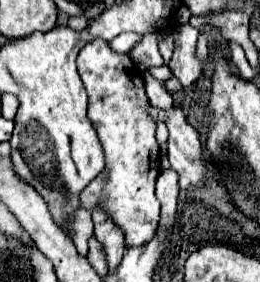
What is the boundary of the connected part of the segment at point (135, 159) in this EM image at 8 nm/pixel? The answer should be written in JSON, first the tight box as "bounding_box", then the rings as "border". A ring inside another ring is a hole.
{"bounding_box":[76,41,160,245],"border":[[[92,41],[90,45],[86,45],[78,53],[76,65],[78,65],[80,79],[84,81],[84,87],[88,91],[88,117],[98,131],[106,155],[106,169],[100,173],[100,177],[94,179],[94,183],[88,185],[88,189],[82,191],[82,207],[84,209],[102,207],[114,219],[114,223],[124,231],[126,245],[146,245],[146,241],[154,237],[160,221],[160,201],[154,195],[156,177],[160,175],[160,147],[154,137],[156,125],[150,121],[150,117],[146,117],[146,105],[150,103],[144,91],[142,75],[128,55],[114,53],[106,41]]]}

